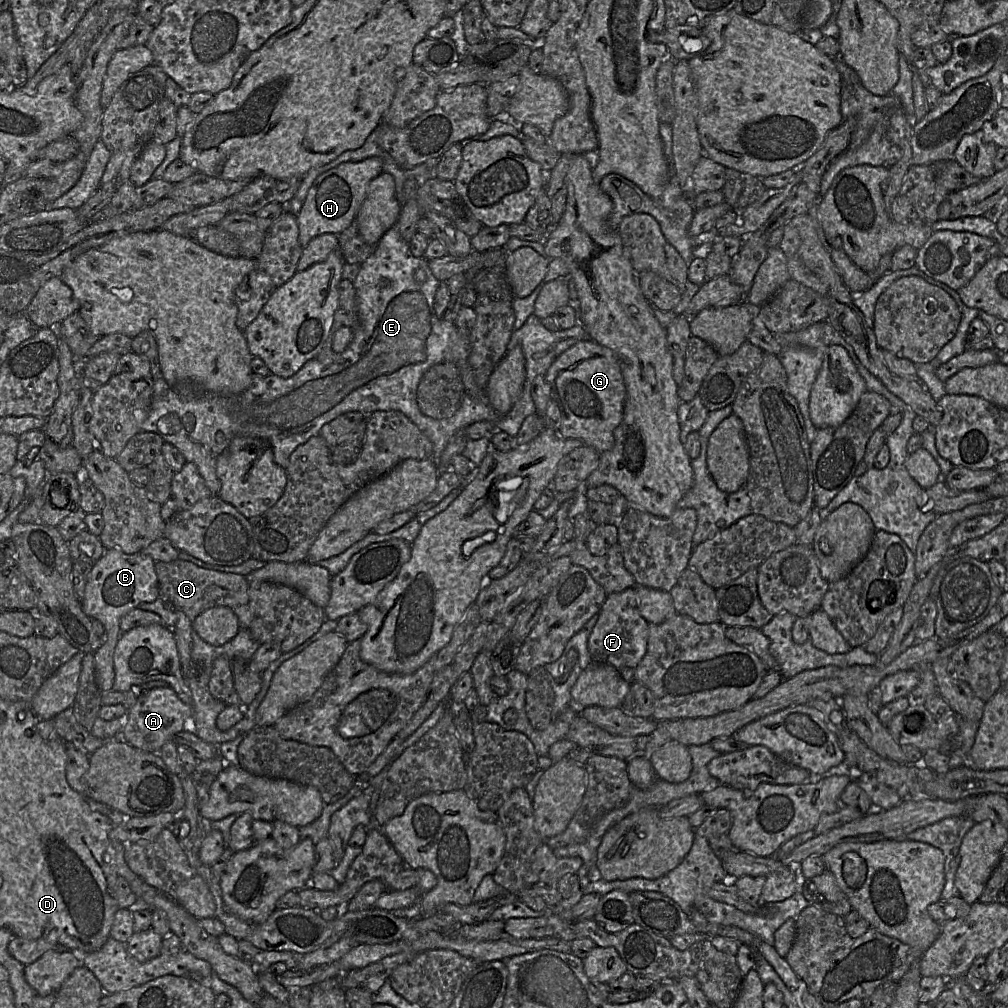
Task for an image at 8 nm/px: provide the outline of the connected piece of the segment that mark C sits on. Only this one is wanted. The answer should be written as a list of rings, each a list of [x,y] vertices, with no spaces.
[[[186,560],[172,562],[155,562],[155,571],[158,578],[160,596],[175,610],[183,611],[192,622],[204,611],[226,606],[237,615],[241,629],[248,629],[252,621],[250,610],[249,587],[247,577],[206,569]]]

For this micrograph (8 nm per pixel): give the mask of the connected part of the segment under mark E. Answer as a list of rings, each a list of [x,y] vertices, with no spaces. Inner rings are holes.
[[[397,223],[392,226],[380,239],[379,243],[376,245],[373,253],[361,264],[360,272],[358,273],[356,279],[353,282],[356,294],[357,294],[357,311],[358,311],[358,324],[353,330],[353,339],[351,343],[348,345],[348,347],[342,352],[342,353],[336,353],[333,351],[329,356],[324,358],[323,360],[318,360],[316,357],[313,357],[309,361],[307,361],[300,369],[298,372],[296,372],[294,375],[288,377],[288,378],[283,378],[274,374],[269,374],[267,376],[261,376],[259,374],[252,374],[252,380],[250,385],[248,386],[247,389],[244,391],[237,393],[237,394],[230,394],[230,395],[219,395],[219,394],[212,394],[203,391],[200,389],[196,384],[193,382],[181,382],[179,385],[175,385],[174,387],[168,386],[167,382],[163,377],[158,378],[153,381],[153,394],[152,394],[152,404],[151,404],[151,409],[146,417],[146,419],[143,421],[141,424],[141,430],[146,431],[146,432],[154,432],[158,434],[164,442],[168,442],[178,448],[181,453],[184,455],[185,459],[188,462],[192,462],[196,465],[199,474],[201,477],[204,479],[205,484],[209,488],[209,490],[212,492],[213,495],[218,495],[219,496],[219,490],[220,490],[220,481],[217,477],[216,474],[216,462],[217,462],[217,457],[227,448],[227,446],[230,444],[232,439],[236,436],[255,436],[255,437],[261,437],[267,439],[273,449],[274,452],[274,460],[275,462],[283,467],[284,469],[287,468],[289,461],[290,461],[290,455],[292,452],[298,447],[299,445],[305,443],[309,438],[312,436],[318,435],[320,433],[320,429],[328,422],[332,421],[336,417],[338,417],[341,414],[344,414],[346,412],[361,412],[365,414],[366,416],[369,416],[370,414],[376,412],[376,411],[389,411],[389,410],[395,410],[395,411],[400,411],[404,413],[418,428],[419,430],[431,441],[433,445],[433,456],[432,460],[437,464],[439,467],[439,458],[441,456],[441,453],[443,450],[446,448],[449,440],[453,437],[453,435],[465,428],[468,425],[471,425],[473,423],[479,422],[479,421],[489,421],[492,422],[495,425],[495,430],[501,430],[503,432],[506,432],[509,436],[512,438],[515,438],[517,433],[519,432],[522,423],[524,422],[525,418],[529,415],[532,415],[536,413],[536,407],[534,404],[534,401],[532,399],[532,384],[534,382],[534,379],[538,375],[545,375],[554,360],[561,355],[563,352],[565,352],[567,349],[575,345],[576,343],[584,340],[588,340],[589,335],[587,334],[586,330],[581,324],[578,324],[579,322],[579,311],[577,310],[577,323],[574,325],[574,327],[566,330],[558,330],[556,332],[549,331],[546,329],[540,319],[536,317],[534,314],[530,315],[524,325],[516,330],[513,331],[512,336],[510,338],[510,341],[507,346],[507,350],[513,349],[515,346],[521,346],[524,357],[525,357],[525,370],[526,370],[526,376],[525,376],[525,381],[523,384],[523,389],[522,392],[518,398],[518,400],[515,402],[513,405],[512,409],[505,415],[500,415],[498,414],[491,404],[489,403],[487,394],[486,394],[486,389],[483,389],[479,387],[475,380],[474,380],[474,375],[473,371],[468,364],[468,356],[470,354],[470,340],[464,335],[461,334],[460,330],[455,326],[454,323],[445,321],[442,318],[438,318],[435,314],[434,311],[434,299],[436,295],[436,291],[439,287],[440,282],[434,277],[432,274],[429,265],[428,265],[428,260],[426,258],[416,258],[415,256],[412,255],[409,244],[406,242],[400,232],[399,228],[397,226]],[[444,362],[450,362],[453,363],[459,370],[460,377],[462,379],[462,383],[464,385],[464,394],[462,397],[461,405],[459,409],[455,412],[453,416],[450,418],[446,419],[434,419],[431,417],[428,417],[424,415],[417,404],[417,387],[418,384],[424,375],[424,373],[432,366],[439,364],[439,363],[444,363]]]

